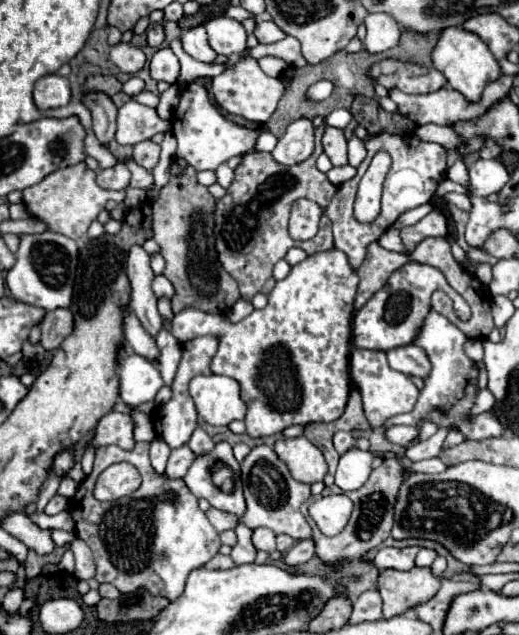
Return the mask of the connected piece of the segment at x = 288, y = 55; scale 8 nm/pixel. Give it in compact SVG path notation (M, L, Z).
M285 37L285 39L277 41L277 43L273 43L273 45L257 45L255 49L249 51L249 55L255 57L255 59L267 57L267 55L279 57L289 67L305 67L307 65L307 61L301 55L301 45L299 45L299 41L295 37Z

